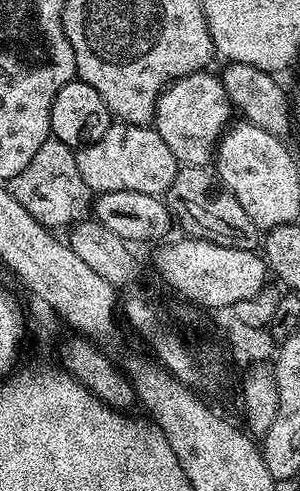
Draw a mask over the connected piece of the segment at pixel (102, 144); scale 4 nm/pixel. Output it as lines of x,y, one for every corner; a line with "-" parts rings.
111,123
104,138
77,149
76,153
81,182
94,194
112,190
136,190
136,194
165,197
180,167
172,150
168,150
164,138
160,138
153,126
144,124

